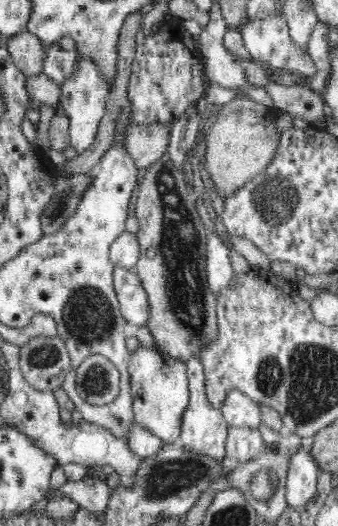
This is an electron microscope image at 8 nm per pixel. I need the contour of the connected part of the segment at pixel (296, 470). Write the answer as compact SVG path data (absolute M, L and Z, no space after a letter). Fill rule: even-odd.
M301 446L298 452L291 456L288 464L285 496L290 508L298 510L300 506L304 506L315 495L319 474L319 466L312 459L312 452L304 452Z

